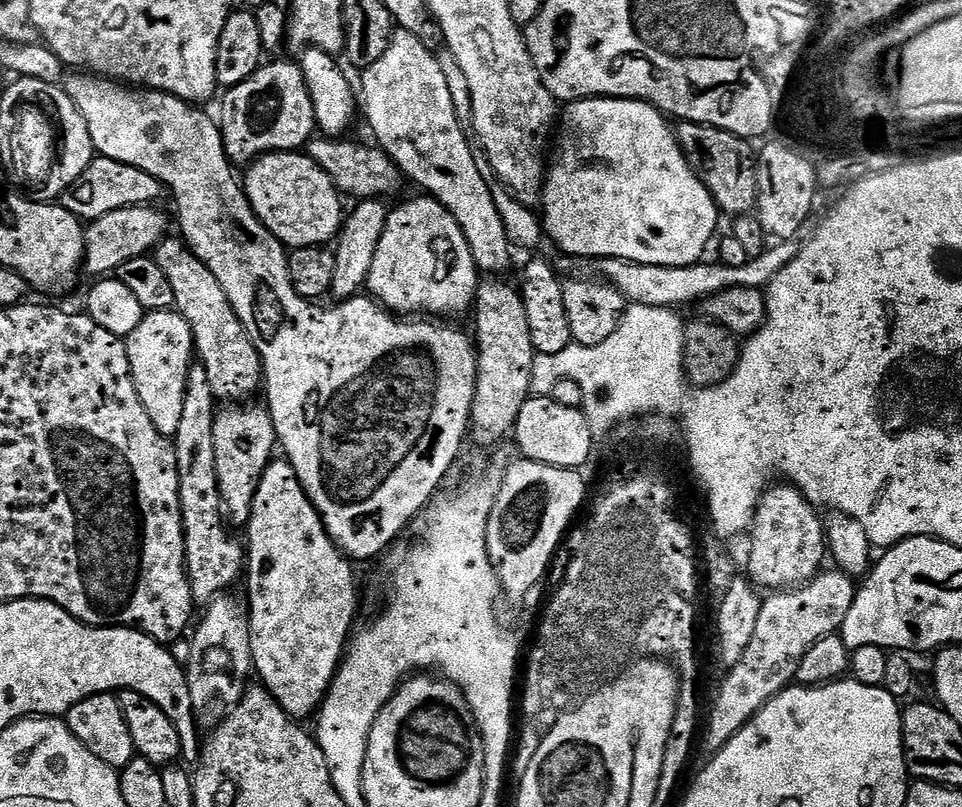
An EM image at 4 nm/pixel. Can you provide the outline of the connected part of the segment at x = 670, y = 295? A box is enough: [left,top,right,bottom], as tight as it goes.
[595,242,801,309]

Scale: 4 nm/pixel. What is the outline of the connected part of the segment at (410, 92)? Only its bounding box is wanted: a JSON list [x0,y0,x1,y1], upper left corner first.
[358,31,513,274]

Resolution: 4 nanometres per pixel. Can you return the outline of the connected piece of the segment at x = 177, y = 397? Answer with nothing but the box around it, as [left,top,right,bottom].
[126,310,196,437]

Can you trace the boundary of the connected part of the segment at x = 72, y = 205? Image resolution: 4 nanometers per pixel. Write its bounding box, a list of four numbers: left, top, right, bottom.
[62,155,162,222]

